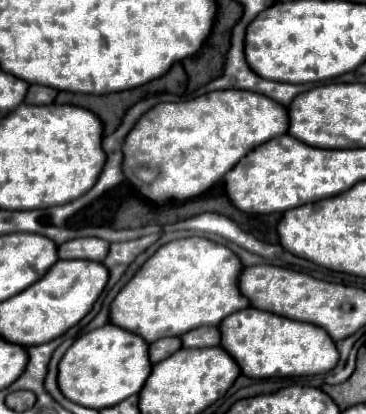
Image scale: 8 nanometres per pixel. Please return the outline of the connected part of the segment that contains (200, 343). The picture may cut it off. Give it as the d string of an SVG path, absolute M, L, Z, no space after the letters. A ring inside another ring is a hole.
M216 326L194 328L186 334L182 334L180 340L182 340L182 346L186 346L186 348L208 348L208 346L220 344L220 332Z

